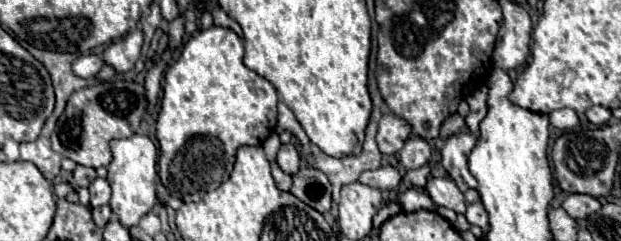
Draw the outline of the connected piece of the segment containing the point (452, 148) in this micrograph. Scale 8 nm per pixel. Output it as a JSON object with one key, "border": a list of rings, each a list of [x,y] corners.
{"border":[[[458,132],[456,136],[450,136],[442,148],[442,166],[462,192],[468,188],[478,188],[476,178],[468,170],[468,154],[476,142],[478,138],[472,132]]]}

